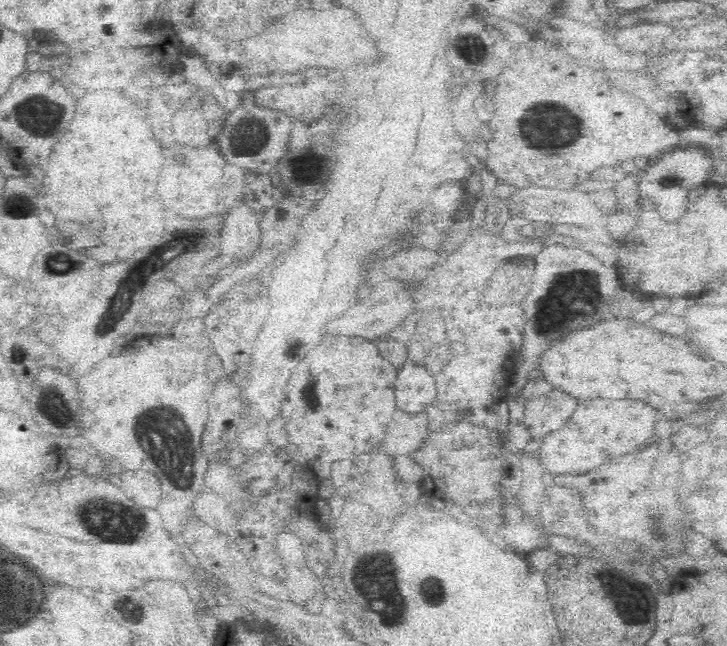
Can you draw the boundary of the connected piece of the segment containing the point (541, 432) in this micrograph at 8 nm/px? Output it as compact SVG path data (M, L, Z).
M552 390L542 396L524 401L523 423L525 429L529 432L530 440L533 441L533 444L542 442L546 436L551 438L558 434L568 424L572 412L576 410L576 404L578 402L572 396L558 390Z

